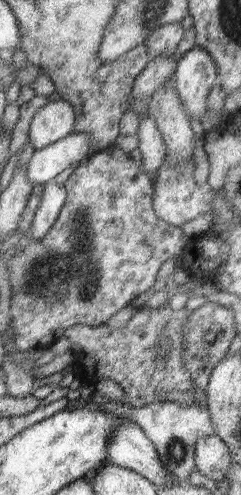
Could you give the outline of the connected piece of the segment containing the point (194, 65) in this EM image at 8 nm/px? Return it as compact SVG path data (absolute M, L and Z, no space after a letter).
M195 44L193 49L186 52L178 61L174 75L176 76L173 80L175 90L179 94L179 100L187 112L187 116L190 120L200 120L209 109L207 108L207 96L209 96L211 88L221 82L215 60L211 58L211 54L205 48Z

